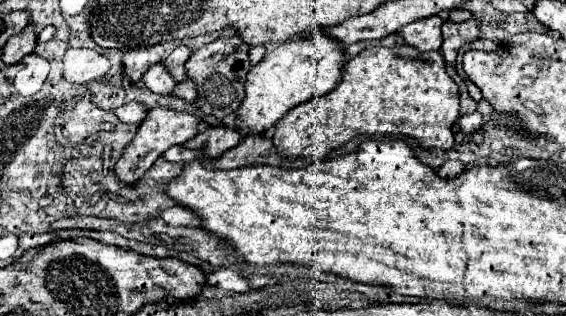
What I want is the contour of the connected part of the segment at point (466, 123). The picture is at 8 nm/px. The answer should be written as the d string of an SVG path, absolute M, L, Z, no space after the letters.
M473 112L469 116L461 116L459 124L461 124L463 134L473 134L473 132L477 132L481 128L481 114Z

